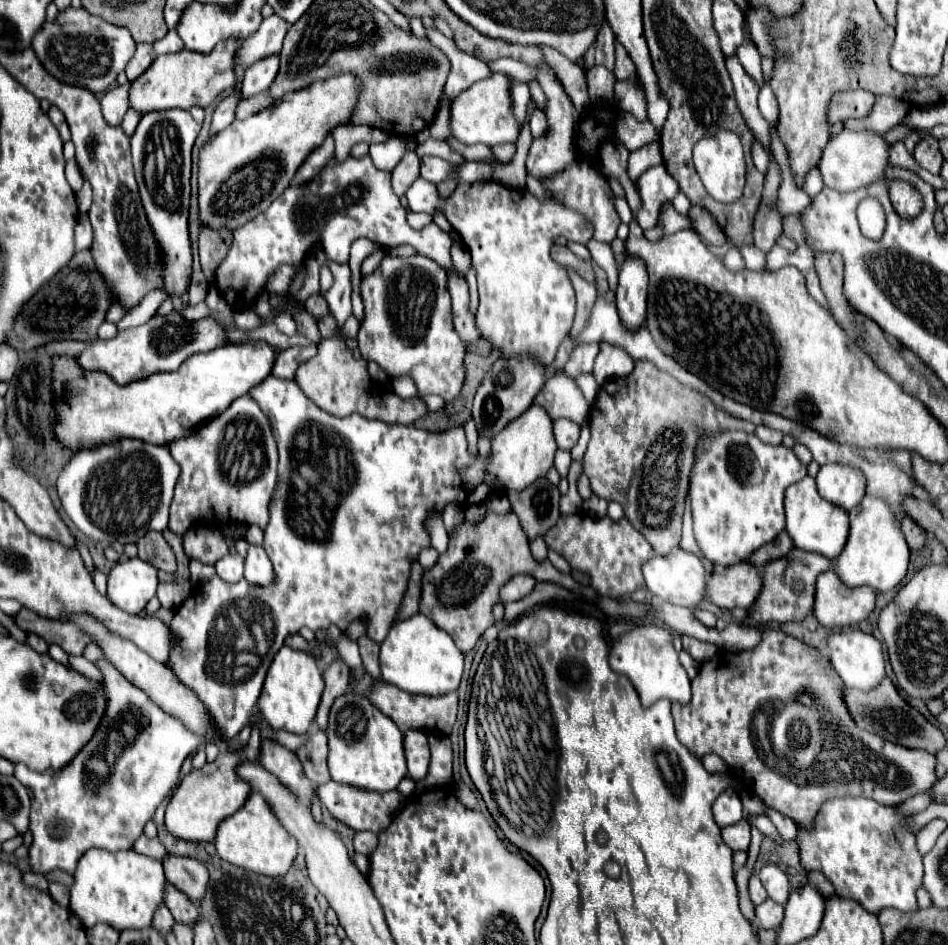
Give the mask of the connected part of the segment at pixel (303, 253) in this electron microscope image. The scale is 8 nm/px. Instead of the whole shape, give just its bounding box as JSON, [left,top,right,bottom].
[216,155,454,307]

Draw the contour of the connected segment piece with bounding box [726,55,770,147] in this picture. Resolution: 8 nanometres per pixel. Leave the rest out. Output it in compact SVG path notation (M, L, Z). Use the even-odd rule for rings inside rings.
M736 55L726 59L726 67L730 73L730 79L734 83L734 93L736 93L736 101L740 107L740 113L744 115L744 121L750 125L752 133L756 135L756 139L764 145L770 147L770 133L768 133L768 123L766 119L760 115L758 111L758 91L760 87L756 87L756 83L752 83L752 79L746 75L746 71L742 69L740 61Z

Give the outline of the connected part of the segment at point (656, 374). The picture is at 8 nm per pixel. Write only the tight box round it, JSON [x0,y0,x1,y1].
[584,361,754,555]

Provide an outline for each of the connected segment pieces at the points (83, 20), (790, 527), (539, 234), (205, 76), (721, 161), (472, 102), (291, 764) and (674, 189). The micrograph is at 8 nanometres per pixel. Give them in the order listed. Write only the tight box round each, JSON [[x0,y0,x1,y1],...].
[[32,5,136,93],[784,477,848,559],[406,177,592,365],[128,41,238,113],[694,131,746,203],[450,73,520,147],[260,739,316,805],[638,165,680,231]]

